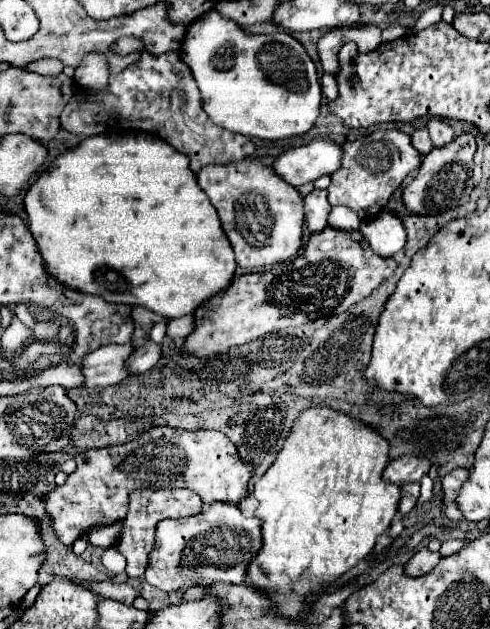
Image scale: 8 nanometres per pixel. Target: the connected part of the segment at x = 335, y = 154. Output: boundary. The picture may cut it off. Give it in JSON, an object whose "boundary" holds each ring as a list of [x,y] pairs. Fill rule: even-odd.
{"boundary":[[[316,139],[308,145],[286,149],[280,153],[272,169],[278,177],[282,177],[292,187],[312,183],[322,175],[332,175],[338,169],[342,151],[336,143]]]}

